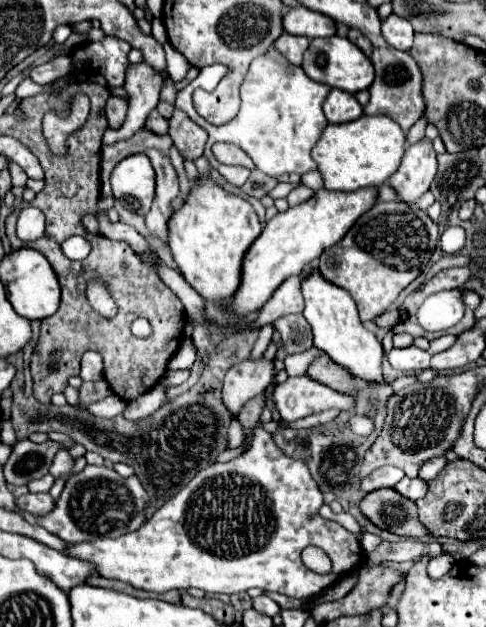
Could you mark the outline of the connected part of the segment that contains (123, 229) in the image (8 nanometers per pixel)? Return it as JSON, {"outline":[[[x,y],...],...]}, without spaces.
{"outline":[[[101,211],[99,213],[99,233],[105,235],[105,237],[109,237],[109,239],[127,241],[137,255],[143,255],[147,251],[153,253],[153,249],[149,245],[141,245],[141,233],[137,233],[135,227],[131,227],[127,223],[121,223],[121,221],[111,223],[109,217],[107,217],[107,211]]]}

